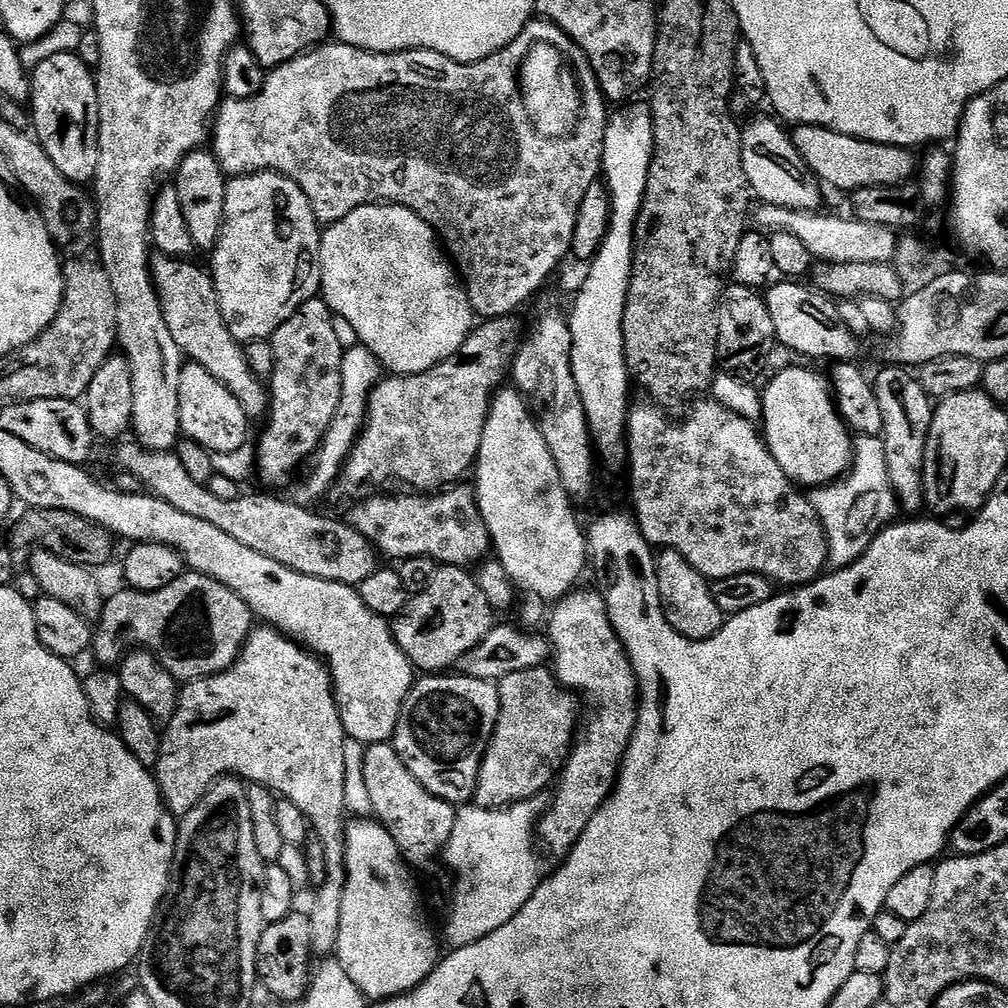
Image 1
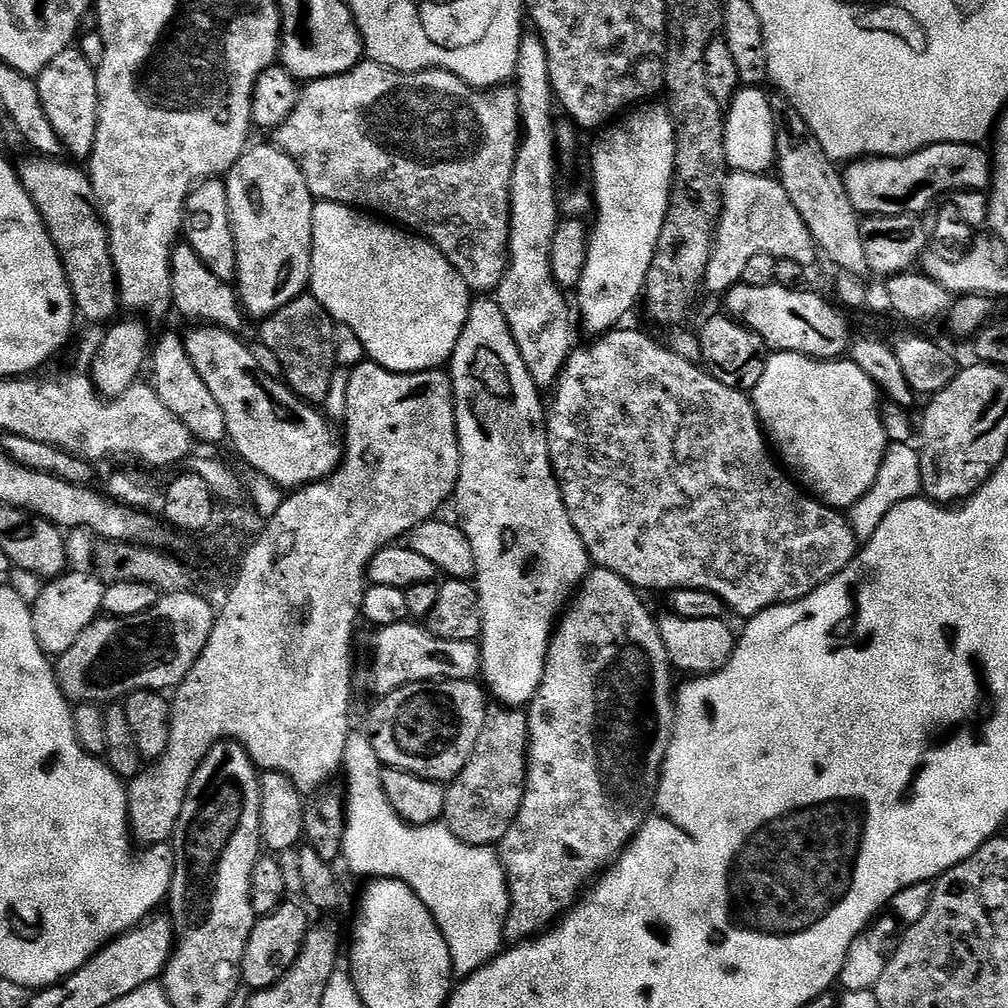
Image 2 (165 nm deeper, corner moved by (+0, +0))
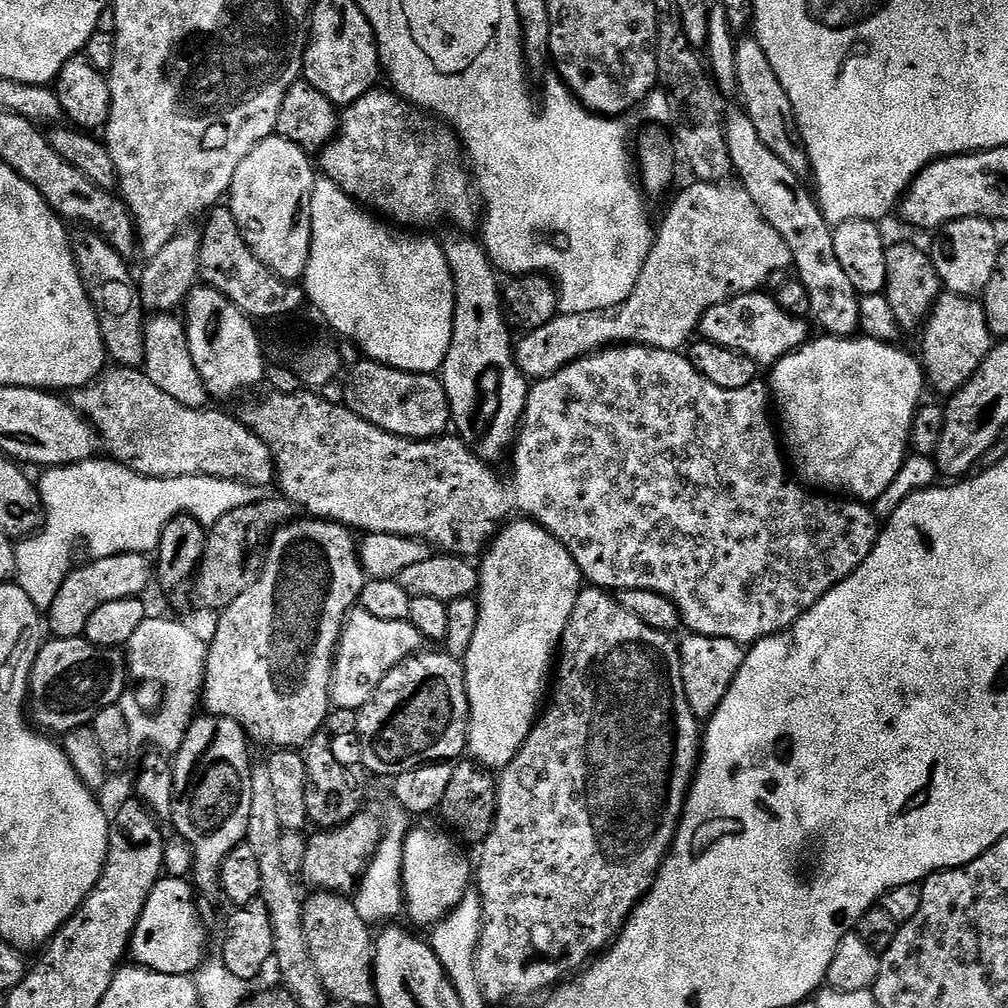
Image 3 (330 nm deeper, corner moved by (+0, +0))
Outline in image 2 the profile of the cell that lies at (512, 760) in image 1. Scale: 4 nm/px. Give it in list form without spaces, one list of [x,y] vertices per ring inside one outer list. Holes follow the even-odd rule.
[[[492,706],[488,709],[488,717],[482,726],[482,734],[478,734],[478,742],[474,746],[474,754],[466,762],[466,766],[455,776],[446,788],[446,806],[442,817],[443,823],[462,842],[474,846],[496,846],[503,838],[505,829],[518,814],[524,797],[524,787],[528,781],[528,717],[519,708]]]

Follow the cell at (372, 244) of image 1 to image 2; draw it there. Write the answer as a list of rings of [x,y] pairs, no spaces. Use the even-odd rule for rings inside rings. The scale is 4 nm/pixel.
[[[329,200],[313,203],[312,206],[312,279],[310,295],[318,298],[322,306],[330,313],[337,325],[349,328],[360,339],[364,352],[373,364],[380,364],[391,372],[430,372],[440,370],[452,359],[454,346],[458,346],[458,338],[468,321],[468,311],[473,302],[468,283],[458,274],[451,262],[423,236],[417,236],[400,226],[393,226],[372,214],[348,207],[347,204],[335,204]]]

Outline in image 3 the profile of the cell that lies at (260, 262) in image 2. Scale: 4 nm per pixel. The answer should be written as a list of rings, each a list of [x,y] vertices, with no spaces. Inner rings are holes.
[[[275,134],[267,136],[242,158],[230,193],[232,213],[250,250],[285,282],[299,281],[310,258],[310,202],[318,176],[312,173],[308,160],[311,160],[309,153],[294,142]]]

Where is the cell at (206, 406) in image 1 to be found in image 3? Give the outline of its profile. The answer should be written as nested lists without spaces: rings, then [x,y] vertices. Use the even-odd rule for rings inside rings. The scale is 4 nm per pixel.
[[[156,314],[144,326],[144,373],[162,390],[162,394],[170,394],[174,402],[182,402],[182,406],[191,408],[207,408],[210,397],[202,382],[202,374],[198,374],[198,366],[194,366],[194,358],[190,358],[190,342],[184,329],[183,319],[176,314]]]

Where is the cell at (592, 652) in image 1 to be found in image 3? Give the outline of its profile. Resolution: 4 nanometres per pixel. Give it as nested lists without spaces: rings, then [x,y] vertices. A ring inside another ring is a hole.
[[[585,587],[574,606],[574,614],[570,614],[564,637],[560,640],[550,699],[516,757],[499,773],[494,826],[488,837],[478,845],[480,861],[477,859],[474,864],[474,888],[480,893],[482,930],[476,951],[476,973],[478,986],[482,986],[482,994],[489,1005],[528,1000],[531,996],[539,997],[547,993],[565,983],[573,974],[579,973],[619,936],[629,914],[652,888],[652,882],[660,873],[672,848],[672,839],[676,836],[676,828],[684,813],[684,803],[688,801],[692,779],[700,764],[701,751],[702,724],[697,720],[694,710],[690,710],[686,686],[682,686],[682,666],[677,641],[669,633],[654,630],[646,626],[642,618],[630,614],[630,610],[618,603],[611,591]]]

